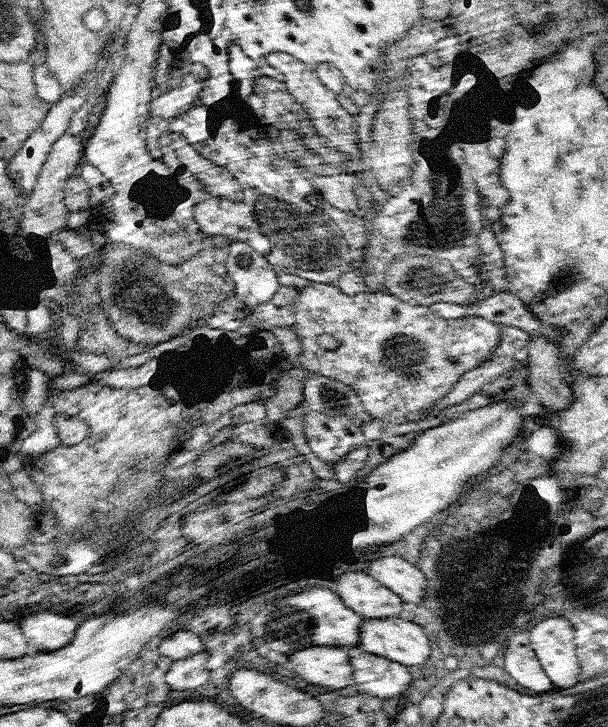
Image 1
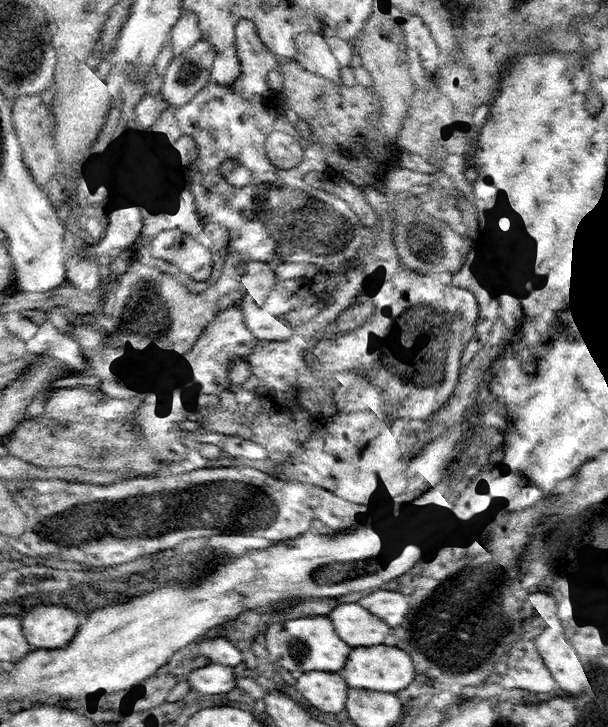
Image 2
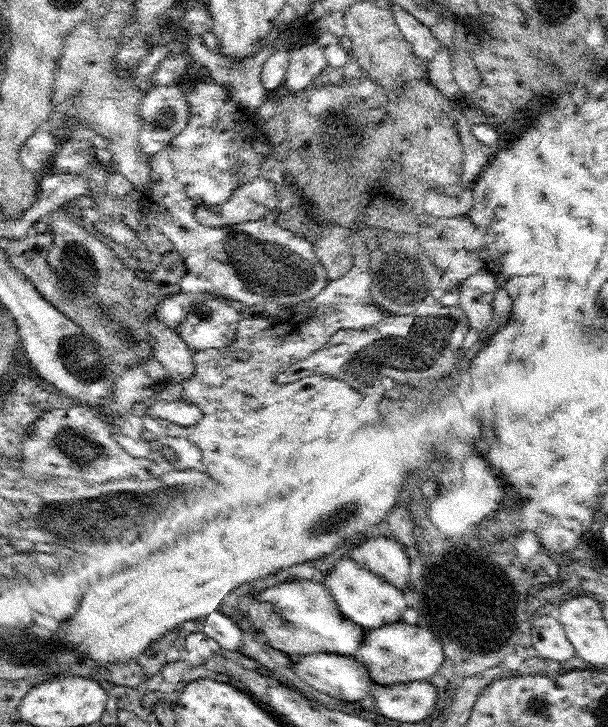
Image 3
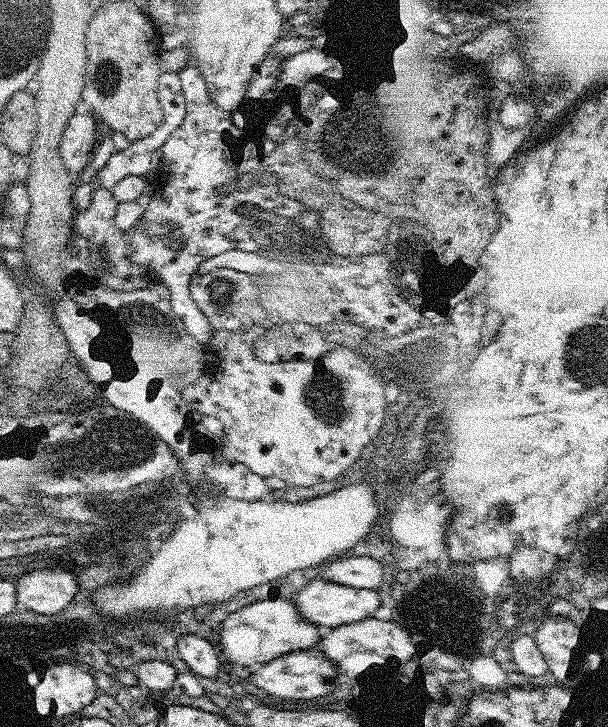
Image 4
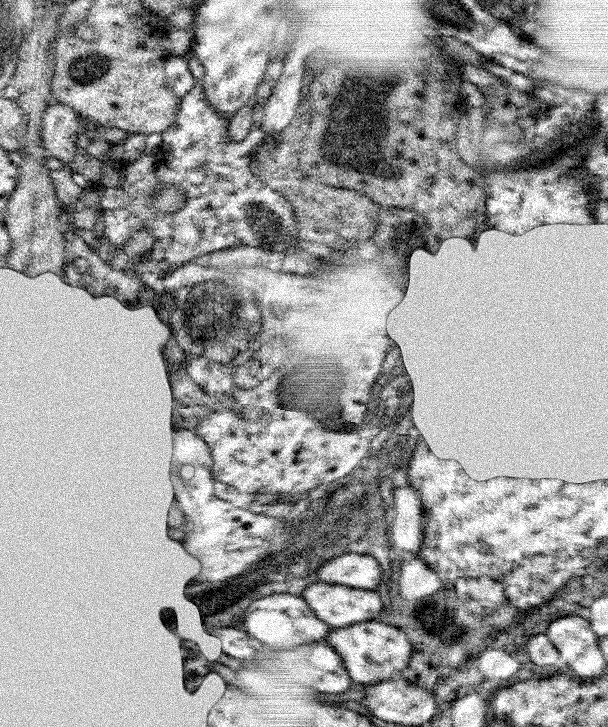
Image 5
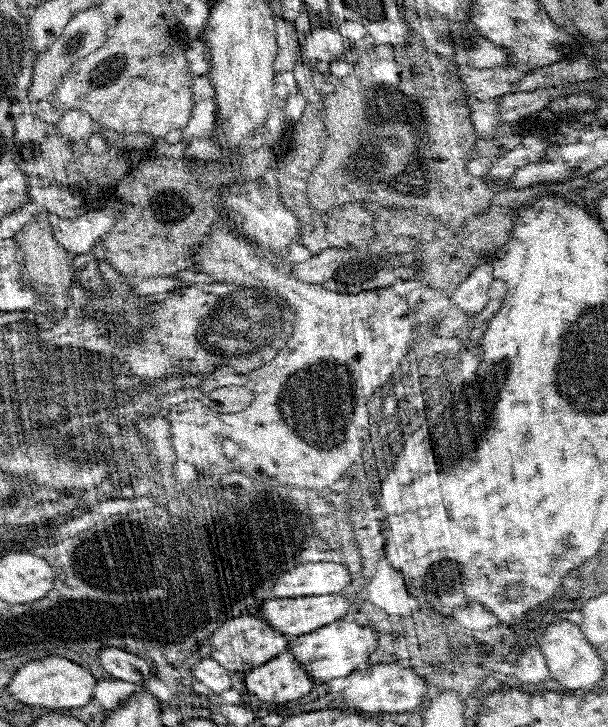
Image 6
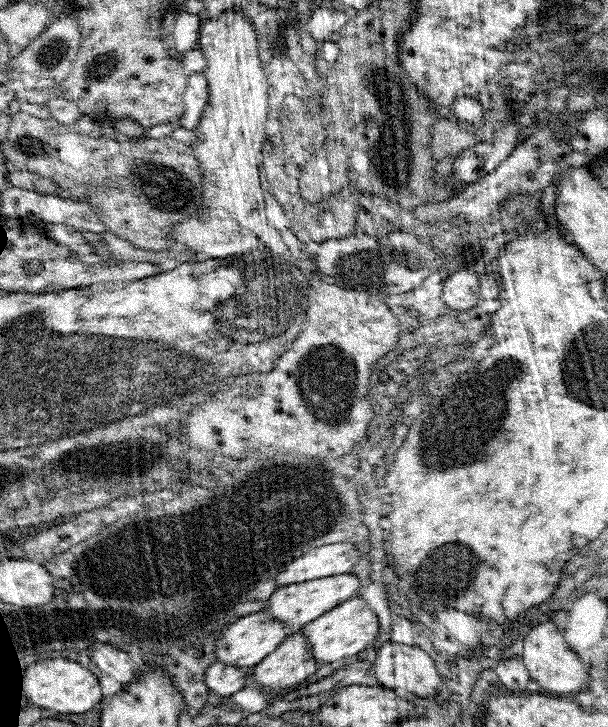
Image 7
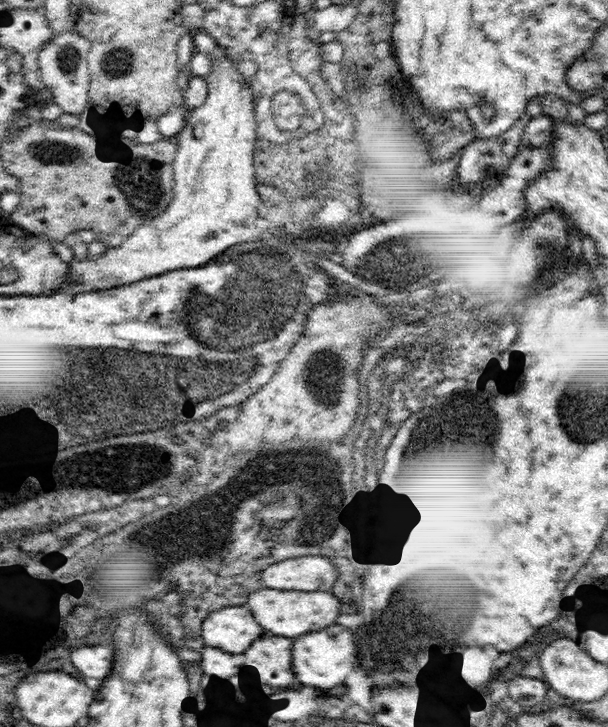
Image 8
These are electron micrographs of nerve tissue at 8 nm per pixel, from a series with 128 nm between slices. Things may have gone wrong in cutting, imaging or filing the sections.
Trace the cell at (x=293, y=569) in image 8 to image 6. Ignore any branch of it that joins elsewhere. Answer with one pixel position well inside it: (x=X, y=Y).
(x=326, y=578)

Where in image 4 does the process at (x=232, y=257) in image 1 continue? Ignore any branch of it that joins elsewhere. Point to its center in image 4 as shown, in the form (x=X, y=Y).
(x=227, y=297)

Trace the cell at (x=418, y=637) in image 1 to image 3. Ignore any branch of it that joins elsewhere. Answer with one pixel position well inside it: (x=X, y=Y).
(x=391, y=656)

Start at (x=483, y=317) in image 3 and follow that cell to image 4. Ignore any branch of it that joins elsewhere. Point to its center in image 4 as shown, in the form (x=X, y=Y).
(x=468, y=316)

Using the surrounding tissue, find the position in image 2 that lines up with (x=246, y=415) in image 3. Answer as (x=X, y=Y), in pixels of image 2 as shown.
(x=299, y=429)

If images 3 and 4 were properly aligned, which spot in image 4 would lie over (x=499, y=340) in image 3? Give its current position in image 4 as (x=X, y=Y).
(x=501, y=358)

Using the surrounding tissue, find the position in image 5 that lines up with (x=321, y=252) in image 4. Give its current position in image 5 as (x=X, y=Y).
(x=311, y=249)

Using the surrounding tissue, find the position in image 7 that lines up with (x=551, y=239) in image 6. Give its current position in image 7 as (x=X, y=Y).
(x=532, y=247)

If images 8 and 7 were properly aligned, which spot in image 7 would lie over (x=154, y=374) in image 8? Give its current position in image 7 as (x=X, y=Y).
(x=169, y=361)

